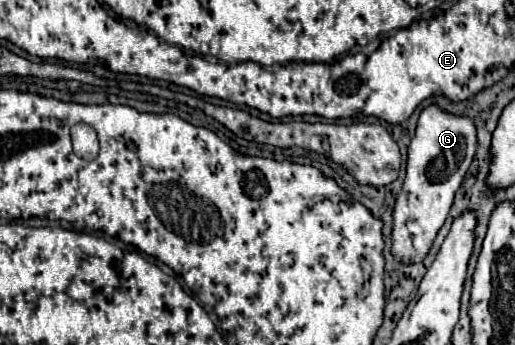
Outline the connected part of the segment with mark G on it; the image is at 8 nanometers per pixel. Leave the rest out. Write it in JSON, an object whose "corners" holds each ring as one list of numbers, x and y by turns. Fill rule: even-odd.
{"corners":[[430,104,420,112,416,136,408,146,406,180,394,206,392,252,402,262,420,262,430,252,430,246,448,216,454,194,470,168,476,144,476,126,468,116,444,112,436,104]]}

